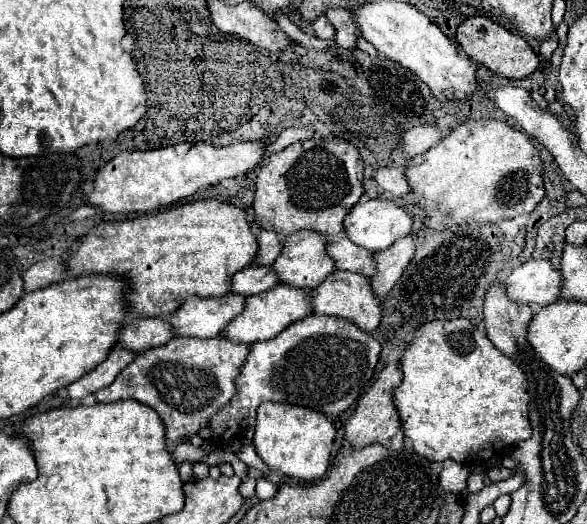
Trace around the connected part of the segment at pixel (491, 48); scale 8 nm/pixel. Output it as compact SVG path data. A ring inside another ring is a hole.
M472 16L472 18L464 20L456 30L456 42L472 60L480 62L488 70L492 70L504 78L510 78L510 80L530 76L540 64L538 56L534 54L534 50L526 44L526 40L522 36L516 36L516 34L504 30L502 26L498 26L496 22L492 22L486 16Z

